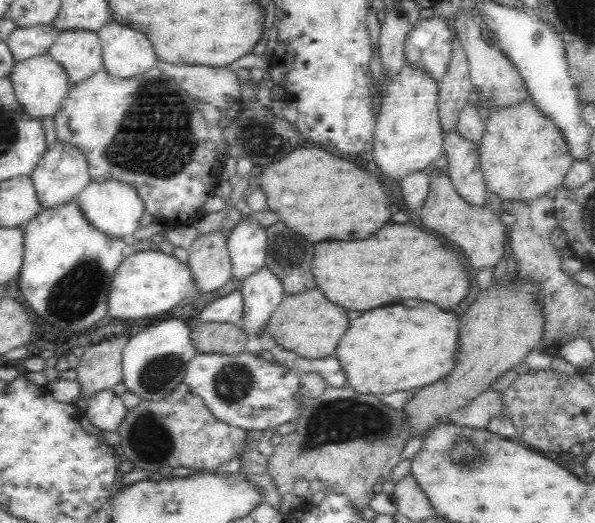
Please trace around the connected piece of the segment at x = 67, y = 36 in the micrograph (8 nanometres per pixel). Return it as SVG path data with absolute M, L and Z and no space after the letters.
M64 30L50 48L50 56L66 70L71 85L78 84L103 67L97 32Z

